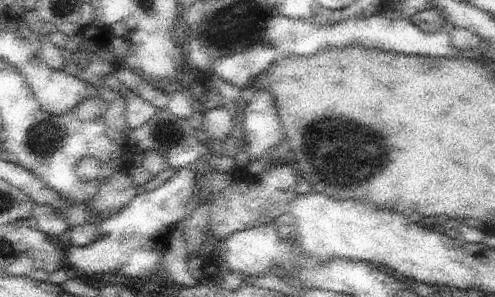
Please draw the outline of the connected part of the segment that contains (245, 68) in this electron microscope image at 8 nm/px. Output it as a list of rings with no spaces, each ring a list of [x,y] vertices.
[[[254,44],[244,52],[224,56],[213,61],[213,74],[222,76],[223,80],[240,88],[243,95],[249,90],[254,78],[266,72],[272,66],[274,46]]]

